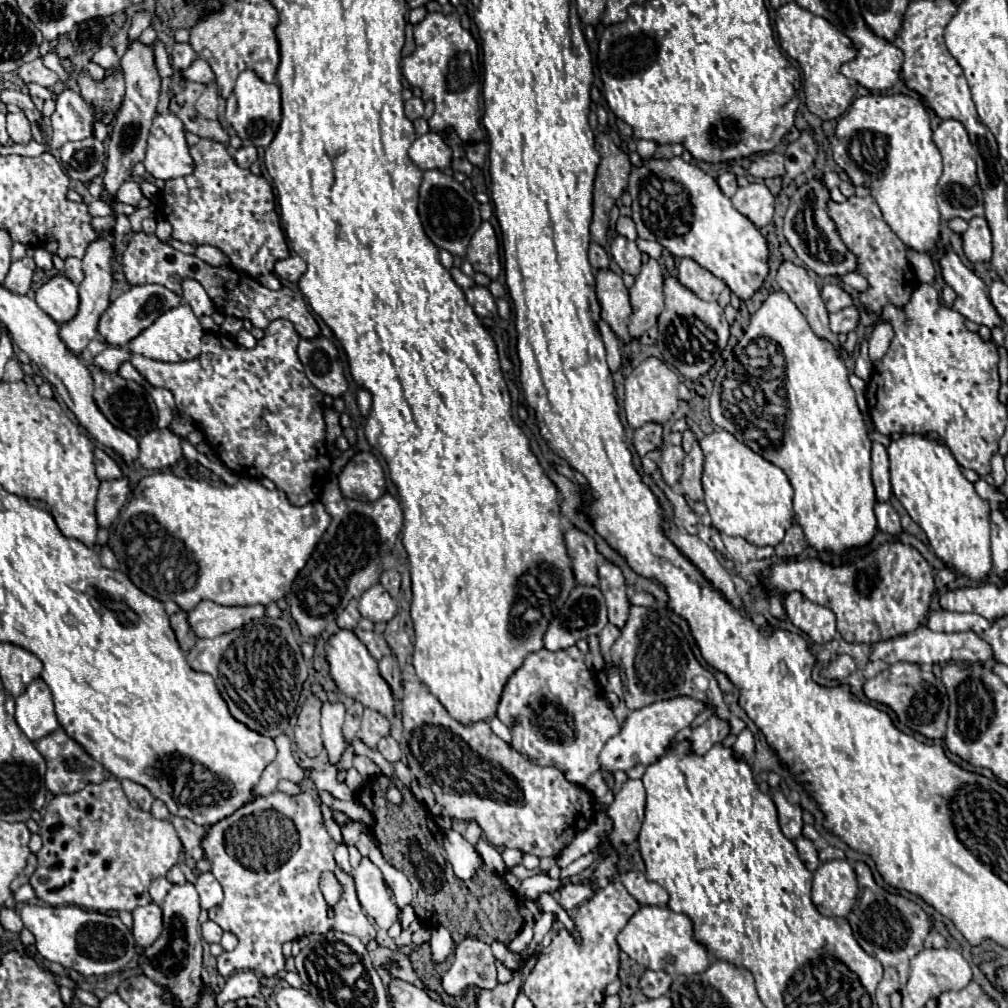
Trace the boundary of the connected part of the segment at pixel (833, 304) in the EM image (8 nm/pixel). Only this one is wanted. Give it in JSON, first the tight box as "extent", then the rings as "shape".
{"extent":[822,284,852,312],"shape":[[[826,284],[822,288],[822,300],[824,300],[828,312],[838,312],[852,304],[852,296],[846,290],[842,290],[842,286],[838,286],[838,284]]]}

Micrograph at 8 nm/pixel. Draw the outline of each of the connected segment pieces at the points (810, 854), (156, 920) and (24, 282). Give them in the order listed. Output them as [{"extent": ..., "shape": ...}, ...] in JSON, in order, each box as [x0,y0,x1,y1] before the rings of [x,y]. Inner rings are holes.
[{"extent":[794,836,820,872],"shape":[[[800,836],[800,838],[796,838],[796,840],[794,840],[794,844],[796,844],[798,854],[800,854],[802,862],[806,864],[806,868],[808,868],[810,872],[814,872],[814,870],[820,866],[820,860],[818,860],[818,850],[814,848],[812,840],[808,840],[808,838]]]},{"extent":[132,902,162,946],"shape":[[[150,902],[146,906],[140,906],[132,912],[134,916],[134,938],[140,946],[150,946],[156,942],[162,934],[162,910],[158,904]]]},{"extent":[4,258,34,294],"shape":[[[22,258],[22,260],[16,260],[12,262],[10,266],[10,272],[4,280],[4,286],[8,290],[14,290],[18,294],[26,294],[30,290],[30,284],[32,284],[32,272],[34,272],[34,260],[32,258]]]}]

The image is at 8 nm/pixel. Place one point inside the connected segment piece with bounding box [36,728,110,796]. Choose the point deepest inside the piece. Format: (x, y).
(70, 767)

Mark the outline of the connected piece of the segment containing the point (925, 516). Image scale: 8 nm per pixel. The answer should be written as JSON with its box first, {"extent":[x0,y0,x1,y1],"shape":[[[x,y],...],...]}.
{"extent":[888,434,990,580],"shape":[[[900,434],[898,440],[892,440],[888,446],[888,458],[890,458],[890,480],[892,480],[892,492],[902,502],[910,518],[926,532],[930,548],[934,554],[946,562],[948,566],[960,570],[972,580],[982,580],[990,568],[990,504],[982,500],[974,486],[964,478],[954,454],[946,446],[946,442],[938,442],[928,438],[926,434]]]}

